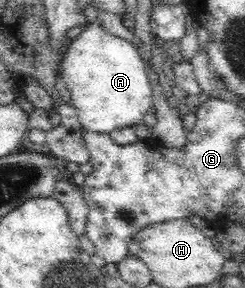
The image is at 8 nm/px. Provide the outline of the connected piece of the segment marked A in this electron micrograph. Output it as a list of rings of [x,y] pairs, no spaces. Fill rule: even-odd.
[[[90,23],[68,46],[60,76],[70,91],[78,120],[86,131],[109,133],[142,124],[142,117],[153,108],[150,78],[142,55],[127,39]]]

